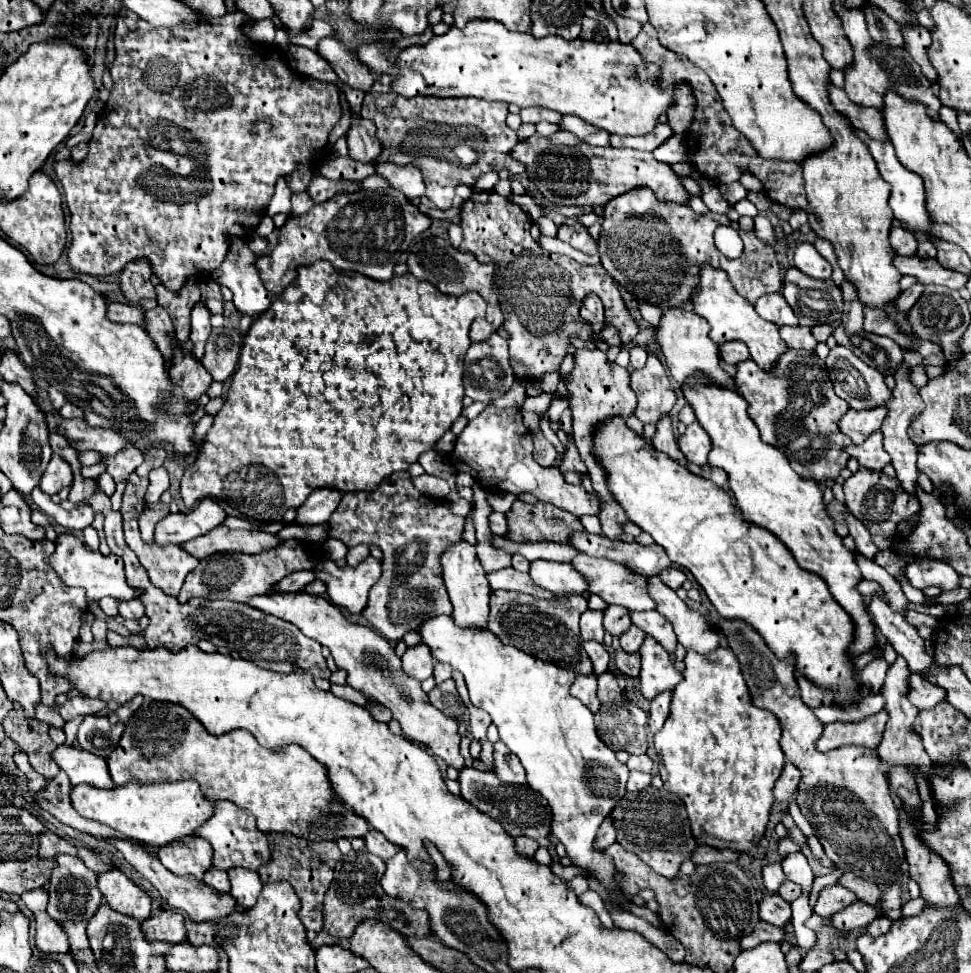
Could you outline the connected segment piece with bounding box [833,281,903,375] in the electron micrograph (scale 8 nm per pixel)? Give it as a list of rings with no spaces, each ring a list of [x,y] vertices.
[[[845,281],[843,287],[841,287],[841,291],[843,291],[843,301],[845,301],[845,305],[843,305],[841,325],[833,331],[835,341],[837,341],[839,345],[851,349],[857,357],[865,359],[865,363],[867,363],[869,367],[879,369],[883,375],[893,375],[893,373],[897,371],[897,367],[901,365],[901,361],[903,361],[903,349],[901,349],[893,339],[889,339],[889,337],[881,337],[881,335],[867,333],[867,331],[863,329],[863,305],[861,305],[859,299],[857,299],[855,287]]]

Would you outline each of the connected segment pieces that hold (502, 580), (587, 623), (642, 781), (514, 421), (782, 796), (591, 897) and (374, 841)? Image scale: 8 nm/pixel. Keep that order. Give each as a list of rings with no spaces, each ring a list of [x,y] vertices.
[[[513,567],[487,573],[487,579],[489,579],[489,585],[491,585],[493,589],[519,591],[519,593],[527,593],[527,595],[533,595],[533,597],[541,597],[541,599],[553,599],[551,593],[543,591],[539,585],[535,585],[535,583],[529,579],[529,573],[515,571]]]
[[[587,609],[581,615],[579,629],[581,629],[581,637],[583,639],[593,639],[593,641],[603,643],[603,633],[605,633],[605,629],[603,629],[603,613]]]
[[[631,771],[629,781],[627,781],[627,791],[641,791],[641,789],[649,787],[649,783],[651,783],[651,775],[649,773]]]
[[[485,407],[479,417],[471,419],[465,431],[457,437],[457,445],[451,453],[457,471],[467,471],[475,477],[479,485],[487,491],[507,491],[507,493],[533,493],[539,501],[553,503],[563,511],[571,511],[577,517],[599,515],[601,501],[597,493],[587,493],[583,485],[569,485],[563,481],[561,471],[555,467],[543,469],[533,459],[533,439],[525,429],[519,409],[497,409]]]
[[[785,761],[783,771],[781,771],[781,775],[779,775],[777,783],[775,783],[775,789],[773,789],[775,799],[777,799],[777,801],[785,801],[785,803],[789,803],[789,801],[795,797],[799,779],[801,779],[799,769],[797,769],[791,761]]]
[[[585,891],[583,895],[581,895],[581,903],[583,905],[587,905],[587,907],[591,907],[597,915],[599,915],[599,919],[601,919],[601,923],[605,925],[605,927],[613,927],[613,921],[611,921],[611,915],[609,915],[609,911],[605,909],[605,905],[603,905],[603,901],[601,901],[601,897],[595,893],[595,891]]]
[[[371,829],[371,831],[365,835],[365,843],[367,843],[367,849],[369,849],[373,855],[381,857],[383,861],[391,859],[391,857],[399,851],[399,847],[395,847],[391,841],[387,841],[387,839],[385,839],[379,831],[375,831],[375,829]]]

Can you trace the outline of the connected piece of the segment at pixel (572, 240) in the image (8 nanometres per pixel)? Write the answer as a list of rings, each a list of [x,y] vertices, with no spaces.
[[[569,217],[569,219],[567,219],[567,223],[565,223],[563,227],[559,227],[557,237],[559,237],[561,241],[569,243],[571,247],[575,247],[575,249],[579,249],[579,251],[587,253],[587,255],[597,253],[597,241],[589,235],[587,227],[579,225],[573,217]]]

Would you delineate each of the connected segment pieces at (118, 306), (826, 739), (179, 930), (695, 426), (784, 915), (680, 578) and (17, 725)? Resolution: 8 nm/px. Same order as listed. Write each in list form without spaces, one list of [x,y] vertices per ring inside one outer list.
[[[111,303],[107,307],[107,317],[115,319],[117,323],[135,323],[135,325],[143,325],[145,321],[141,307],[127,303]]]
[[[879,711],[857,723],[829,723],[821,739],[817,741],[819,751],[837,749],[843,745],[865,745],[869,749],[877,749],[883,737],[883,727],[887,723],[887,711]]]
[[[161,911],[159,915],[153,915],[141,923],[143,935],[147,941],[167,941],[171,945],[185,941],[185,927],[183,917],[179,913]]]
[[[697,421],[687,425],[687,431],[679,437],[677,443],[689,463],[695,463],[695,465],[707,463],[707,455],[711,451],[711,439]]]
[[[767,895],[759,903],[759,917],[765,923],[783,929],[791,921],[791,905],[781,895]]]
[[[669,567],[669,569],[663,569],[659,573],[659,579],[663,579],[663,583],[667,583],[667,587],[677,591],[683,585],[683,581],[687,579],[687,575],[681,569],[677,569],[677,567]]]
[[[15,707],[3,721],[5,733],[19,745],[23,753],[27,753],[29,763],[45,775],[47,779],[53,779],[59,773],[59,765],[51,759],[51,751],[57,747],[49,739],[49,725],[41,723],[37,719],[25,719],[21,707]]]

